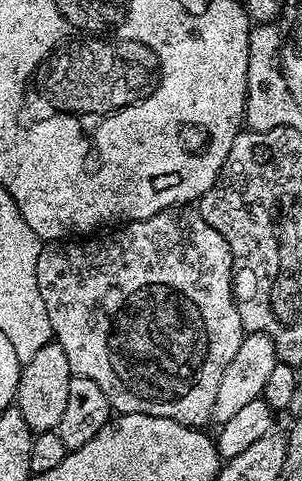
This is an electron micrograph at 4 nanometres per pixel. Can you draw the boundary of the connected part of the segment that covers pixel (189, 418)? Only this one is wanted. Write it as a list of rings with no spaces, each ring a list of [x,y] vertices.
[[[189,205],[168,207],[155,213],[155,217],[125,223],[116,229],[109,229],[92,237],[70,237],[46,242],[39,253],[37,284],[39,297],[43,297],[43,305],[47,305],[47,317],[51,321],[53,339],[61,346],[63,353],[67,353],[67,361],[74,375],[91,377],[91,381],[95,381],[95,385],[99,385],[99,389],[107,393],[107,401],[114,412],[123,415],[163,417],[181,423],[185,427],[198,429],[204,428],[204,423],[213,419],[213,406],[219,393],[219,381],[223,381],[227,365],[235,361],[235,353],[239,353],[239,345],[247,332],[239,321],[239,309],[233,299],[233,258],[229,243],[215,229],[211,229],[207,221],[203,221],[200,210]]]

